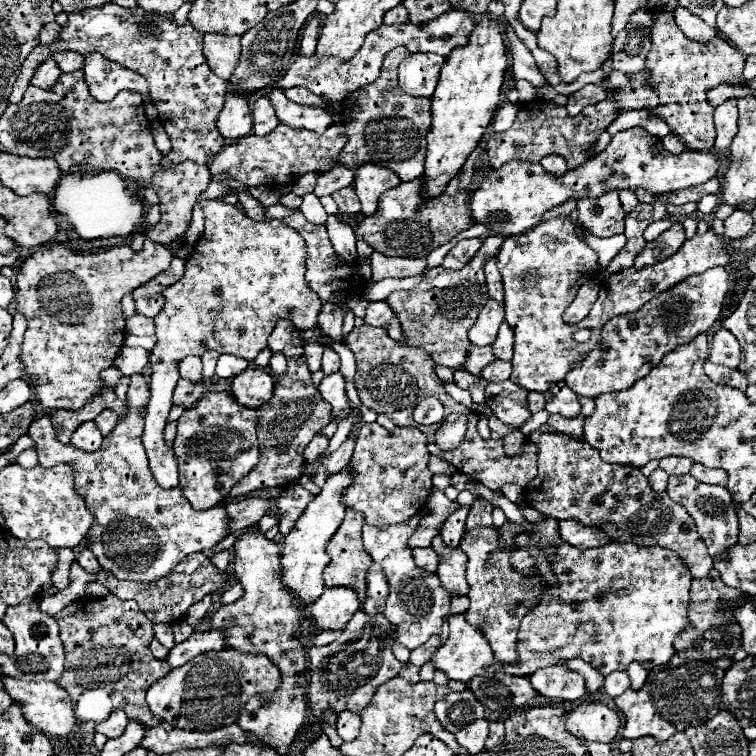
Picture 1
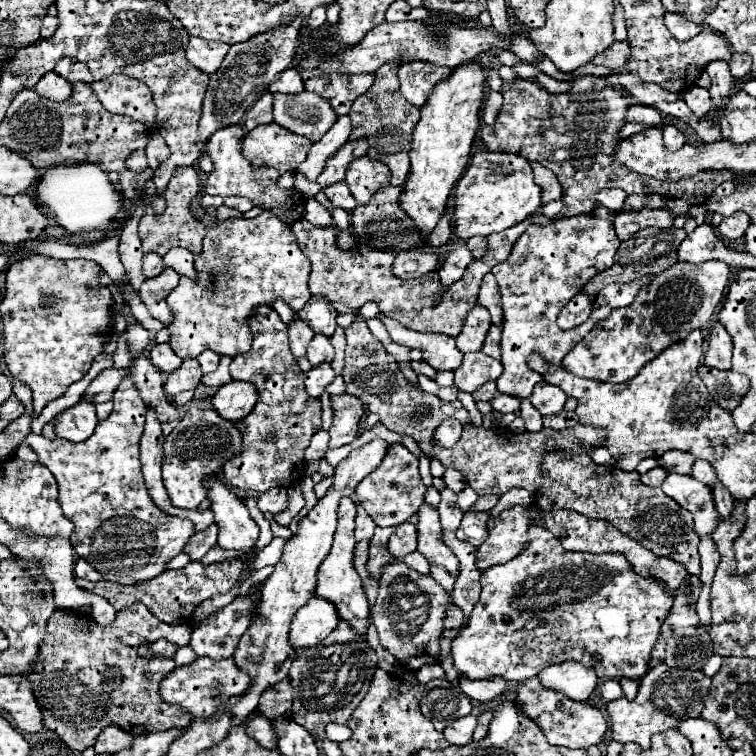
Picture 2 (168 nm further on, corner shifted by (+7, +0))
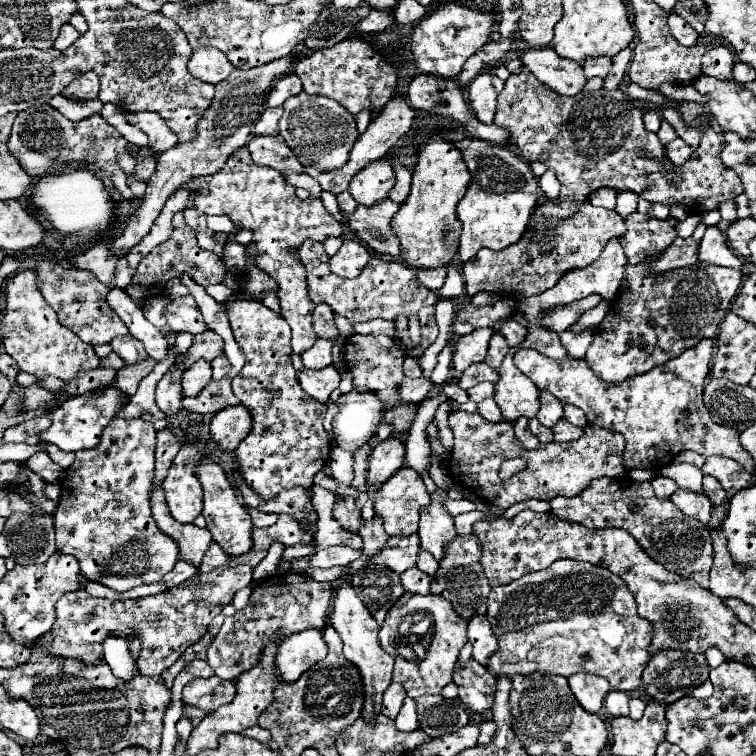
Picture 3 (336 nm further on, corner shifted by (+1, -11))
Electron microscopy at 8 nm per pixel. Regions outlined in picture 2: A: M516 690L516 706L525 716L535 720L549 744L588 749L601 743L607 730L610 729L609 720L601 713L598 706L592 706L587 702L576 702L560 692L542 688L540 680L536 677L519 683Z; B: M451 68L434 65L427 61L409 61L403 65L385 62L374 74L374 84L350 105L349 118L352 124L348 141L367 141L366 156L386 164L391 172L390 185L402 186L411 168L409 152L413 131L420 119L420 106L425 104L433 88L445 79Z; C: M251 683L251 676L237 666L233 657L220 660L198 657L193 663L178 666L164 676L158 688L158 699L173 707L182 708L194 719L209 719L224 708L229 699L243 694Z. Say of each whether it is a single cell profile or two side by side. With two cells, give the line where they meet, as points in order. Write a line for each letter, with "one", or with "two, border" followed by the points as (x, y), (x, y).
A: one
B: two, border (399, 66), (396, 71), (396, 84), (399, 87), (400, 93), (410, 103), (419, 108)
C: one

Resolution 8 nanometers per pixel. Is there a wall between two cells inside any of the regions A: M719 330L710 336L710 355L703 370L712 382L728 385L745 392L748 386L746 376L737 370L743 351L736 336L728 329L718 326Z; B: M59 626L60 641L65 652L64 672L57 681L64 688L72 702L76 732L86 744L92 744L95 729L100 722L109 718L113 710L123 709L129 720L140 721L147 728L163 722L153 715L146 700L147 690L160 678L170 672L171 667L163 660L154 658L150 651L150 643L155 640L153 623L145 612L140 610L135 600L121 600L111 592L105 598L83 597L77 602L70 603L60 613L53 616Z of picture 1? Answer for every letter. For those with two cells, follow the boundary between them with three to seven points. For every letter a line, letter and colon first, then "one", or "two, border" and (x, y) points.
A: two, border (708, 361), (722, 365), (736, 369)
B: one

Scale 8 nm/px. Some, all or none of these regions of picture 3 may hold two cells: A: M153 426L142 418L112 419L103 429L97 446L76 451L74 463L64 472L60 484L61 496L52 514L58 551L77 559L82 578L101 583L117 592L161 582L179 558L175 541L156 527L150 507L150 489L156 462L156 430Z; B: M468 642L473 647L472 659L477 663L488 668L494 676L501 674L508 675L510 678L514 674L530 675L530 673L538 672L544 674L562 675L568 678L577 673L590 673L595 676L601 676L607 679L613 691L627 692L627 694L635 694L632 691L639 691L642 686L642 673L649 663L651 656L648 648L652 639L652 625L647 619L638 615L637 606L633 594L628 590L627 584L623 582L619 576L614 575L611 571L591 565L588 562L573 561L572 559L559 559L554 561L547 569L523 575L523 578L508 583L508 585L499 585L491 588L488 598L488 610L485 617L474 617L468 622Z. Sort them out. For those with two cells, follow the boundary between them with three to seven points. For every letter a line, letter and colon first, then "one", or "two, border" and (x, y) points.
A: one
B: two, border (485, 616), (496, 636), (498, 645), (498, 648), (488, 658), (488, 668)

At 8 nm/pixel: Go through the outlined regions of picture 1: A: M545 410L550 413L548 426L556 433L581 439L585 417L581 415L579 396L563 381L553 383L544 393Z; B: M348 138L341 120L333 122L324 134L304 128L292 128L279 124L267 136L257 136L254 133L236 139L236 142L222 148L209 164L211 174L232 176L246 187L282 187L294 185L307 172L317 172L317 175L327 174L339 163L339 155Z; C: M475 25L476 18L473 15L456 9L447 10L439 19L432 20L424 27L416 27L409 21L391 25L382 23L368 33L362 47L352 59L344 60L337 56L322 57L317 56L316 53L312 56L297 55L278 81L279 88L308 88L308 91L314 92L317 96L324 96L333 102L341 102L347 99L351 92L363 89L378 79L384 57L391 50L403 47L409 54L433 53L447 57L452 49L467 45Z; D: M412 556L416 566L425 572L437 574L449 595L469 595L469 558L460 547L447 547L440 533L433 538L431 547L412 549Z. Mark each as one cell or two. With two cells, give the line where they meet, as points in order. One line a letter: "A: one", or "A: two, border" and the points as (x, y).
A: two, border (550, 415), (552, 413), (558, 413), (563, 417), (580, 415)
B: one
C: one
D: two, border (431, 546), (439, 557), (435, 573)

